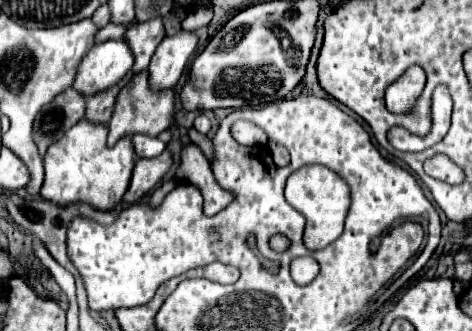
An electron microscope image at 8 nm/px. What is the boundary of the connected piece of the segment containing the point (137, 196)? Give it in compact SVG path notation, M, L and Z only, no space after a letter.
M168 148L152 160L140 158L134 166L130 186L124 194L124 202L134 204L134 202L146 198L148 192L152 192L156 188L156 184L164 178L164 174L170 170L170 166L172 166L172 152Z

